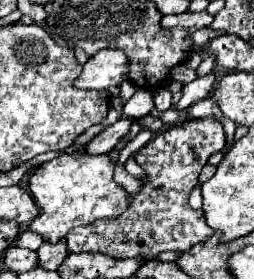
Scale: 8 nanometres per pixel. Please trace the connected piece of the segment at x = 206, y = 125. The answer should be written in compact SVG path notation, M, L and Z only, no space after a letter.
M205 116L205 118L197 118L197 120L183 120L183 124L175 124L159 134L155 134L137 154L135 160L137 164L145 170L145 178L141 180L141 190L139 194L129 194L131 204L127 206L127 210L115 218L109 220L97 220L91 226L78 226L71 229L65 236L65 244L69 253L82 252L99 252L117 260L125 260L125 258L143 258L143 260L153 260L157 258L161 252L167 250L177 250L177 252L185 252L189 246L205 242L213 230L207 226L203 210L193 210L187 204L187 198L193 190L193 186L197 184L197 178L201 174L201 168L207 164L209 156L219 152L225 146L225 132L223 126L217 118L213 116Z

